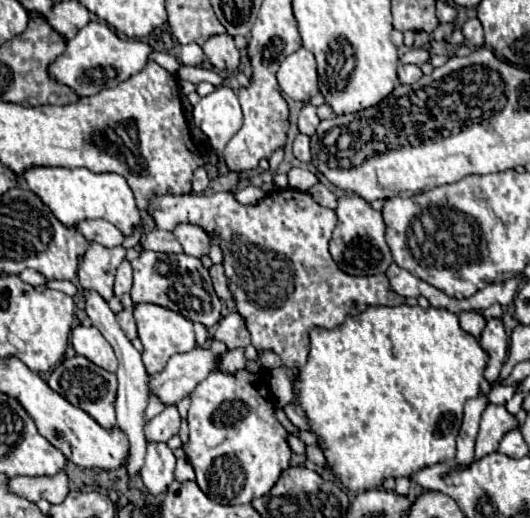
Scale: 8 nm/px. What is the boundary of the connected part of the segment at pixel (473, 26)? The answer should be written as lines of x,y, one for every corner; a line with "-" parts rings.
469,19
465,21
465,25
461,27
463,29
463,35
465,39
471,43
471,45
483,45
483,27
479,23
479,19

